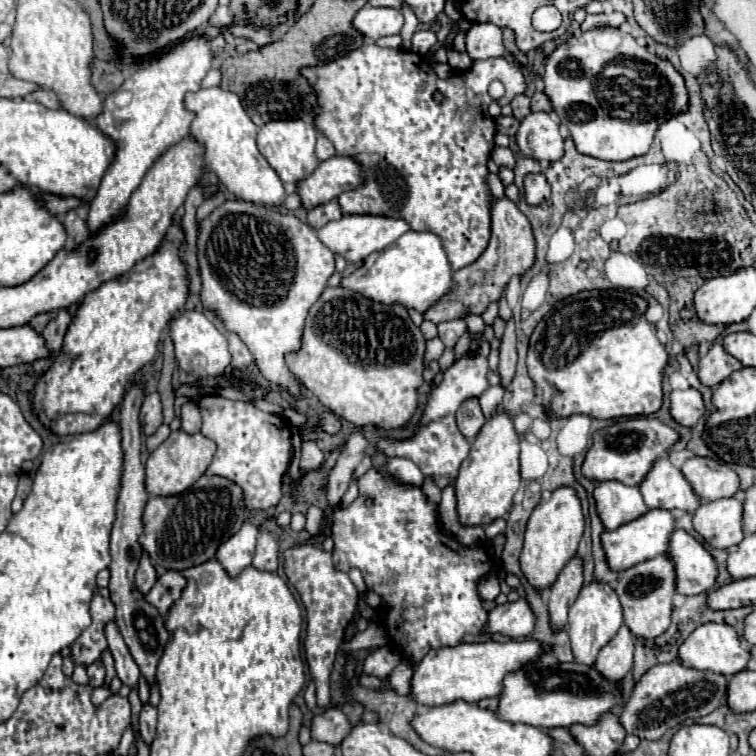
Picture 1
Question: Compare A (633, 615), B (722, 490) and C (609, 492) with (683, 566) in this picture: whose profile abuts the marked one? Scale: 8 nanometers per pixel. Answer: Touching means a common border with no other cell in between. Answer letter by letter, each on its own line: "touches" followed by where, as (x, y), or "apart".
A: touches (673, 570)
B: apart
C: apart

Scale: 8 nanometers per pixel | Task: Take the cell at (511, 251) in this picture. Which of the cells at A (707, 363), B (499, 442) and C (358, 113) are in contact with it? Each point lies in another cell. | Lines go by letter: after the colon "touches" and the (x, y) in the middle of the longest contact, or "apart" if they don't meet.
A: apart
B: apart
C: touches (488, 239)

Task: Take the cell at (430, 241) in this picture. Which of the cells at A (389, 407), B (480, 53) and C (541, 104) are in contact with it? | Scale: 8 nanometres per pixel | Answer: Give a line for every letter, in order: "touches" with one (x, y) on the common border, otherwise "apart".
A: touches (372, 299)
B: apart
C: apart

